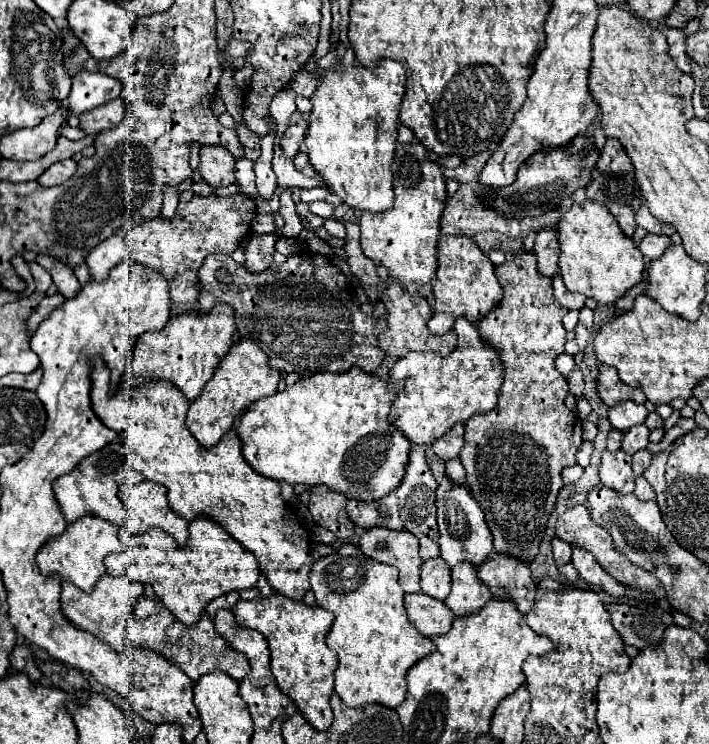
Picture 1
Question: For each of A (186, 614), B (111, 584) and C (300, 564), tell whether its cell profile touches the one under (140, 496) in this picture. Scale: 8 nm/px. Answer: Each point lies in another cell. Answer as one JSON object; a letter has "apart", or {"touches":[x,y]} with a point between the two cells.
{"A":{"touches":[168,533]},"B":"apart","C":{"touches":[167,499]}}

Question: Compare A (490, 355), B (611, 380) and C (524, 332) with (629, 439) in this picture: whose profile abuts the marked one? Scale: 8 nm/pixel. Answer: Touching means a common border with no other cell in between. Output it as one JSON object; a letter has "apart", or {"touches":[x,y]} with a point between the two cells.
{"A":"apart","B":"apart","C":"apart"}

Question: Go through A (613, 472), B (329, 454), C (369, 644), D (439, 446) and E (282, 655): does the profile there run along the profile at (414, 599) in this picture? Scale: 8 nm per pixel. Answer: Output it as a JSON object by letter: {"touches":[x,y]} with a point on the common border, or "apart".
{"A":"apart","B":"apart","C":{"touches":[411,622]},"D":"apart","E":"apart"}

